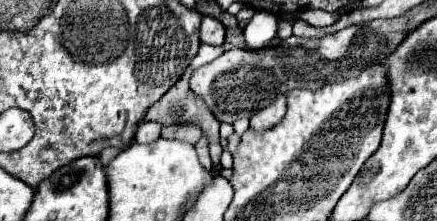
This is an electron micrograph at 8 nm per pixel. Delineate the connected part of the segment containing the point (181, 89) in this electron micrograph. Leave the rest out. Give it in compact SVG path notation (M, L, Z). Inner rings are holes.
M187 70L177 82L175 86L159 100L155 102L143 122L159 122L161 126L173 126L175 122L183 122L183 124L195 124L203 130L203 136L209 142L209 152L211 152L211 160L213 166L219 166L219 156L221 156L221 144L219 144L219 120L211 114L211 110L207 110L207 104L193 96L189 90L189 76L191 72Z

